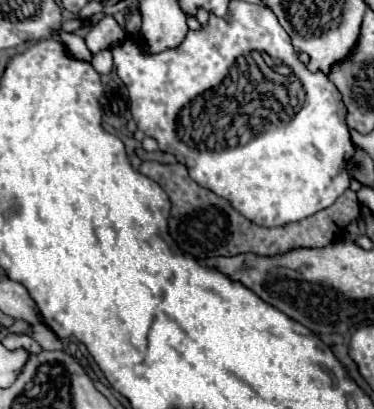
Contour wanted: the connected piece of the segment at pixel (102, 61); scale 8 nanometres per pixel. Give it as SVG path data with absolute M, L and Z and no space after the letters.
M105 49L105 53L97 53L97 57L93 57L91 65L93 65L101 75L111 73L111 69L113 69L113 55L111 55L111 51Z

